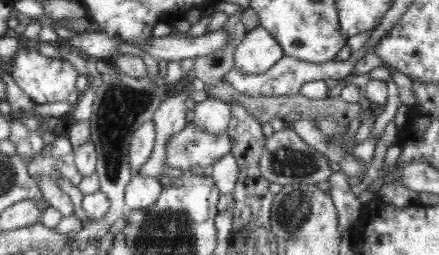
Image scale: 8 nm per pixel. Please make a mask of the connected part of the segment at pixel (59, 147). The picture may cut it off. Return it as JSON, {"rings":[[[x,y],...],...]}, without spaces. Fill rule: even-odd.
{"rings":[[[56,137],[52,146],[45,145],[41,153],[27,159],[27,170],[37,183],[41,176],[47,176],[55,181],[59,178],[67,178],[78,187],[84,176],[77,170],[74,149],[67,137]]]}

